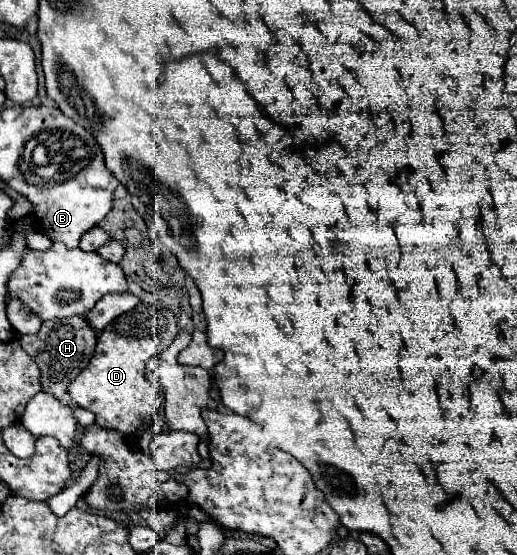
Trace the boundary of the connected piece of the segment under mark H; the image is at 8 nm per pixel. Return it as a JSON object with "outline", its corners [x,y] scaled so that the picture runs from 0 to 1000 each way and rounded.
{"outline":[[[128,571],[128,575],[104,575],[81,582],[81,593],[74,604],[43,604],[39,618],[46,632],[74,654],[81,672],[81,701],[101,708],[108,719],[116,719],[132,694],[143,686],[143,679],[170,658],[170,650],[182,640],[190,600],[166,586],[162,571]]]}

